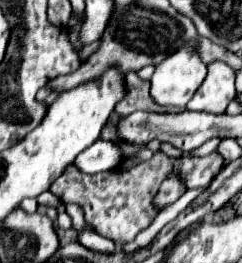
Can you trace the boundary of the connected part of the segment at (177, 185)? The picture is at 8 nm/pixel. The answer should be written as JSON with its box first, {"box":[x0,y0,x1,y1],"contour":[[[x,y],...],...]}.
{"box":[153,174,187,210],"contour":[[[171,174],[167,180],[163,180],[157,196],[153,198],[153,206],[157,210],[163,210],[171,206],[177,198],[181,198],[185,192],[187,192],[187,186],[183,184],[183,180],[177,174]]]}

